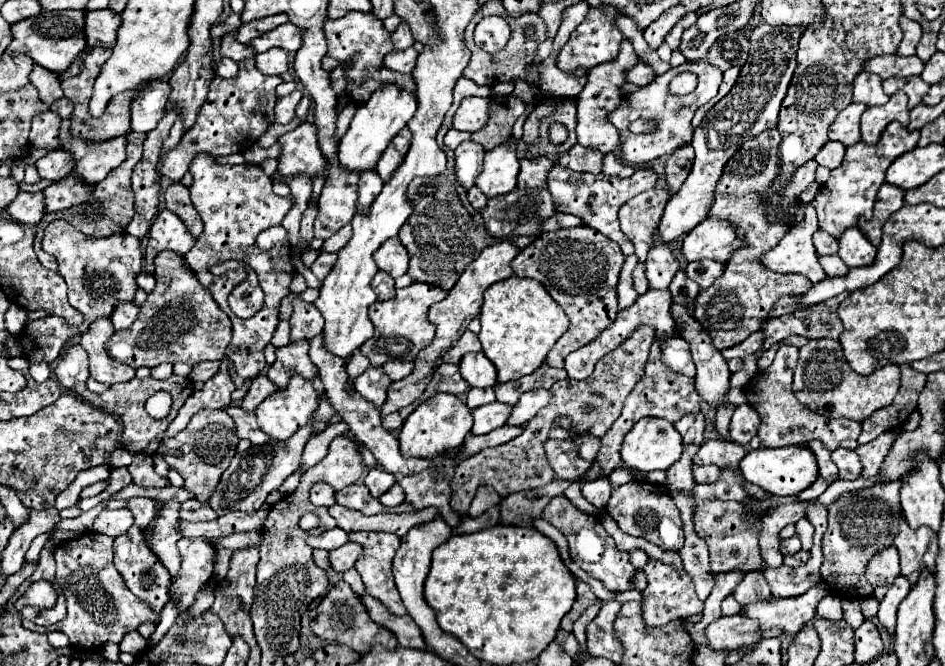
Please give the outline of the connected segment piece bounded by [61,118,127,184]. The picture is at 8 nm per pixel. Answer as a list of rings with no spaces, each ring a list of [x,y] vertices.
[[[69,118],[61,124],[61,148],[71,152],[77,160],[71,176],[81,176],[85,182],[101,182],[113,168],[117,168],[125,158],[127,134],[119,138],[109,138],[105,142],[81,142],[81,138],[73,138],[69,130]]]

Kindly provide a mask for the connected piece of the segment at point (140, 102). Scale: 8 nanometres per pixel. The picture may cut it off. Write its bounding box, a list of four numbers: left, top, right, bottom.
[131,80,169,134]

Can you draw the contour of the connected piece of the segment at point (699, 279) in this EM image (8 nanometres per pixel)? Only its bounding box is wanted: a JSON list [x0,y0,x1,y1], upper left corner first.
[687,260,725,290]

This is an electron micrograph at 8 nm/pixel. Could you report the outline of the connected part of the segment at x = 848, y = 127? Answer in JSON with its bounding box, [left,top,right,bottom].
[829,104,867,146]

